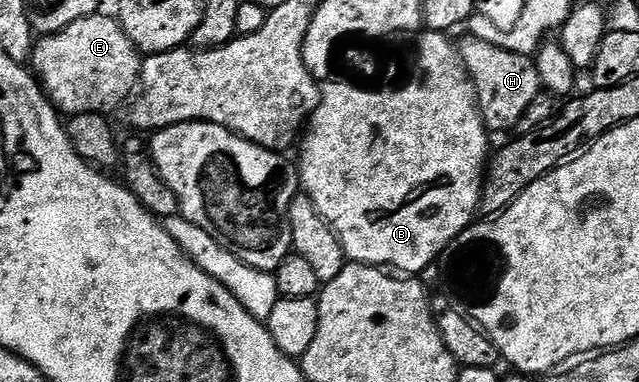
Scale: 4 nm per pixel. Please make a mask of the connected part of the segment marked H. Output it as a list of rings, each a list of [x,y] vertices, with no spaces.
[[[467,34],[465,38],[457,40],[458,52],[478,91],[478,106],[484,123],[494,133],[517,128],[528,105],[532,105],[543,90],[535,60],[528,55],[500,49],[500,45],[492,45],[475,35]]]

